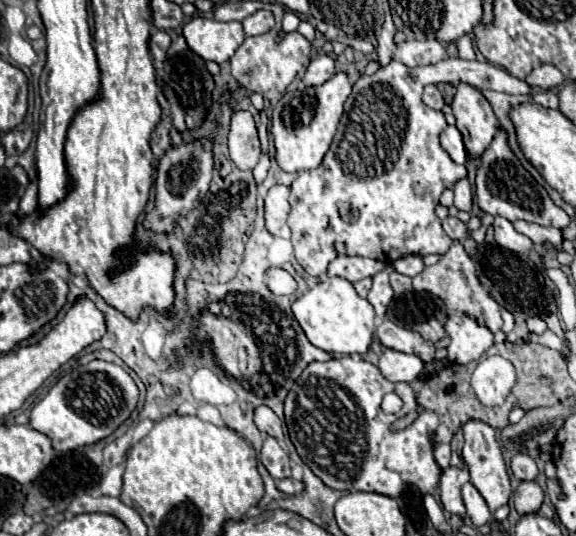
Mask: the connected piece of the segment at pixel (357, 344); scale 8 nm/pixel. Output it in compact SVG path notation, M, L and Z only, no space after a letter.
M327 278L319 282L317 286L309 288L305 294L301 294L293 304L291 310L303 328L307 340L331 354L349 354L349 356L363 356L369 350L371 336L375 332L375 312L373 306L359 298L353 284L345 278Z

